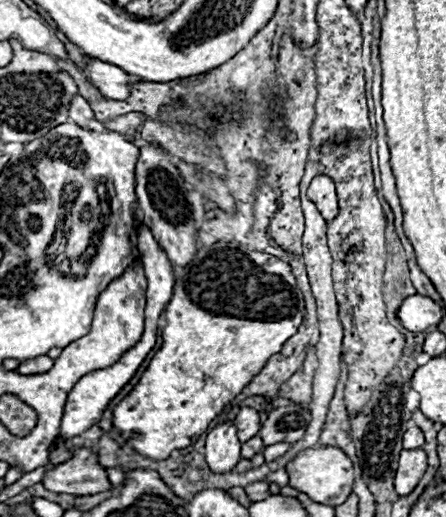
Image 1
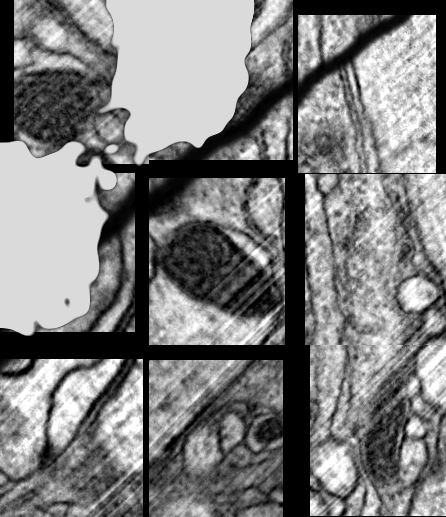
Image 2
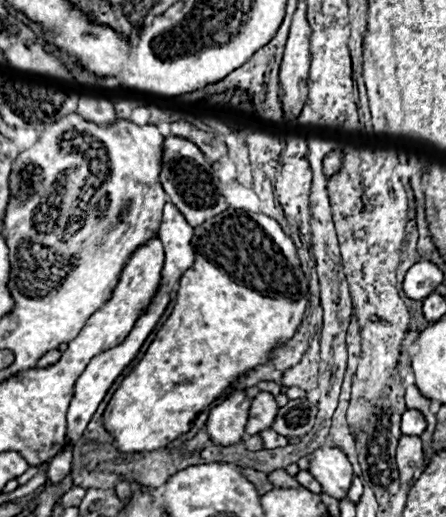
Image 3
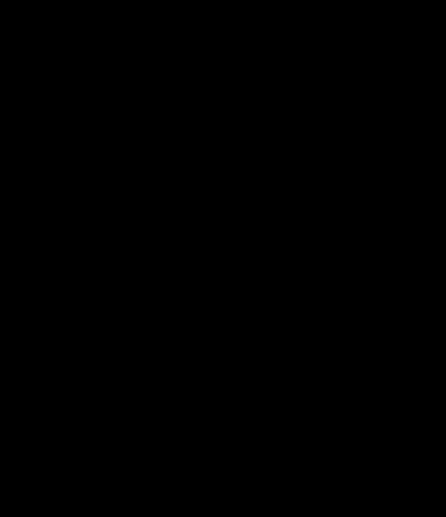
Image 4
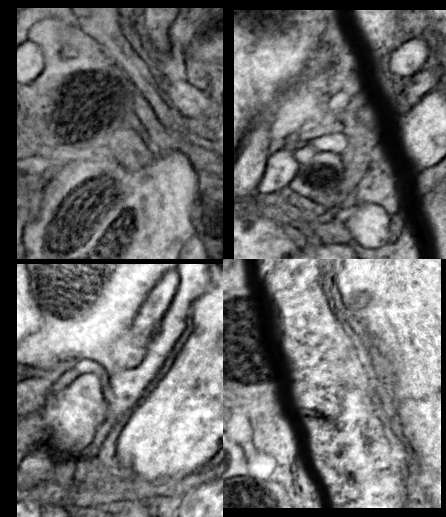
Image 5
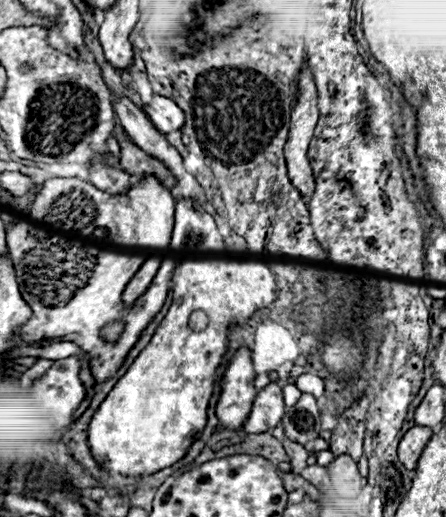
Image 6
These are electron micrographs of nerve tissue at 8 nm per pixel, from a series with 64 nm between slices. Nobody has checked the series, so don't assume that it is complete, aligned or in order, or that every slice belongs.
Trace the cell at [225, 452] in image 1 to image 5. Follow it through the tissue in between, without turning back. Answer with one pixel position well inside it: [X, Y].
[251, 164]

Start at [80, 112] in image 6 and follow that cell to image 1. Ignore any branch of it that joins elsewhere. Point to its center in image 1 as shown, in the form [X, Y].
[26, 100]

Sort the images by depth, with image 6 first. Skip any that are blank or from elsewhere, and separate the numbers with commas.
6, 5, 3, 2, 1

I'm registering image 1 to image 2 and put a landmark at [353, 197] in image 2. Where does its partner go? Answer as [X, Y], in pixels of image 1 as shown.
[350, 215]

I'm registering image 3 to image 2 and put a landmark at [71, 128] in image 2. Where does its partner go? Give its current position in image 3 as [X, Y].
[52, 105]

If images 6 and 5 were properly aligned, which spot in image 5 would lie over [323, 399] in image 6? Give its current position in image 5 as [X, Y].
[352, 154]

